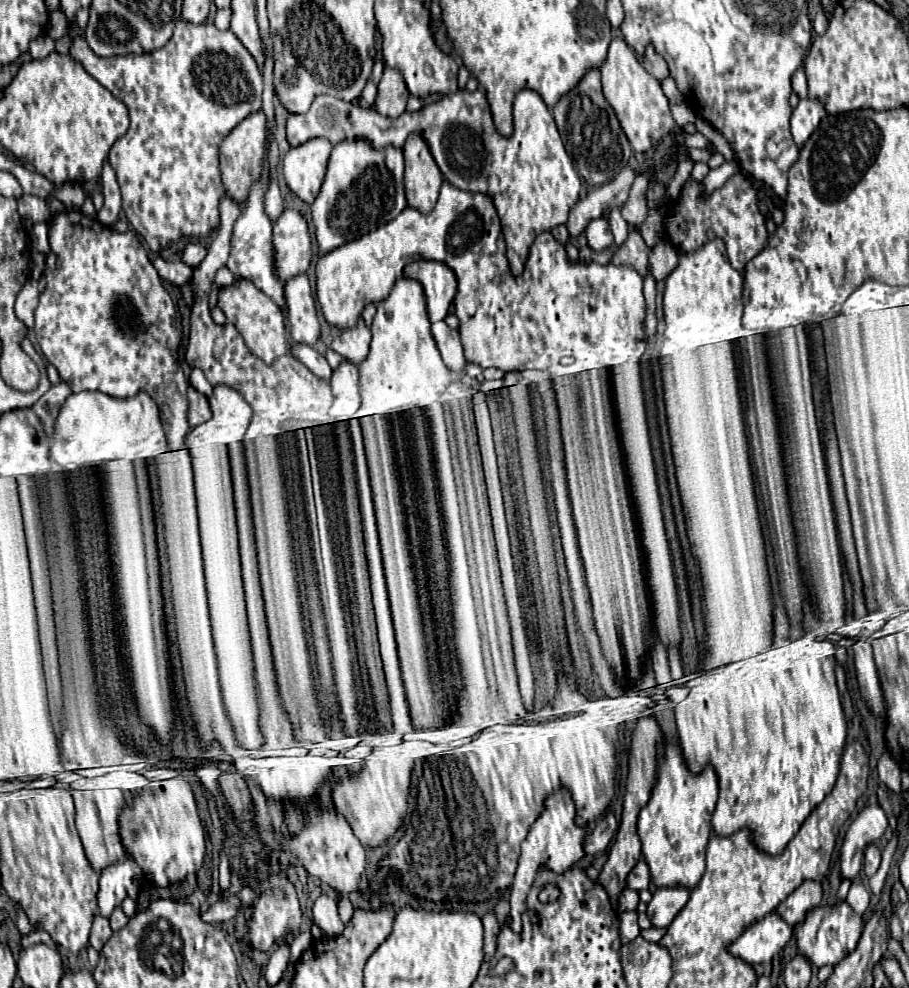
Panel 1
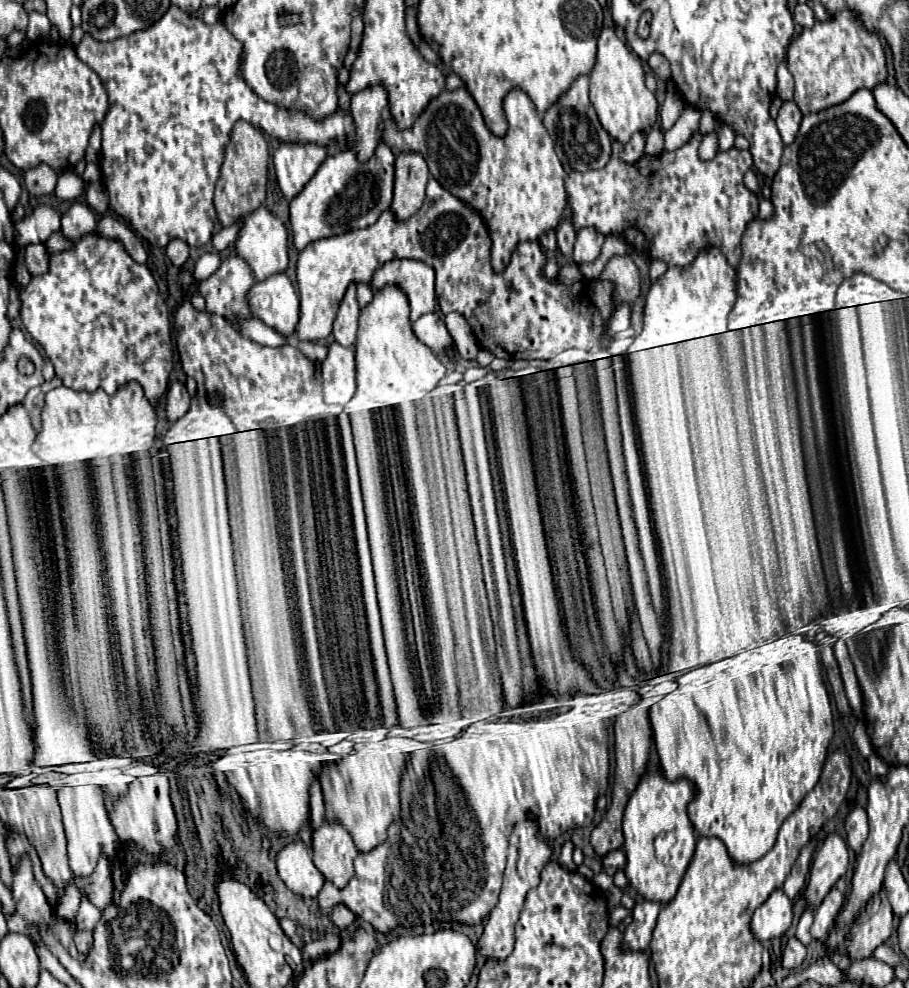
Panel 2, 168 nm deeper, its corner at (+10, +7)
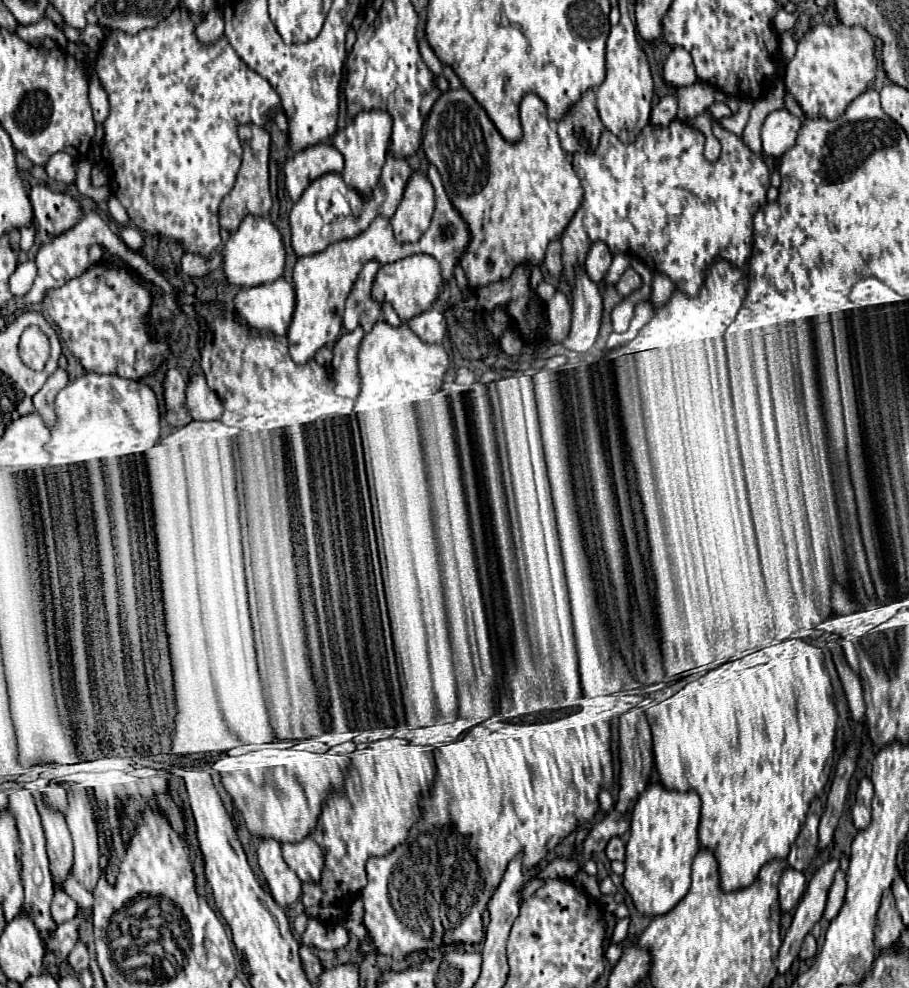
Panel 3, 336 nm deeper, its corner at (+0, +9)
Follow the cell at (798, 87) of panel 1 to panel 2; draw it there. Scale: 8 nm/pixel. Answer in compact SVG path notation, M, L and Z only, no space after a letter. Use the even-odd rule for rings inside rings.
M784 61L778 65L778 95L784 101L794 97L794 79L792 79L792 75L790 75L790 71L788 71Z

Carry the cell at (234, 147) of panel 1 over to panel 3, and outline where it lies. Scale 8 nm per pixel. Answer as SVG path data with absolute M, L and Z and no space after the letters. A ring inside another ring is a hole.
M244 125L240 127L240 139L244 147L244 157L242 157L242 167L238 171L236 185L232 191L222 199L220 203L220 227L234 233L240 225L240 221L246 215L260 215L268 217L268 211L272 207L269 189L269 152L270 152L270 135L256 125Z

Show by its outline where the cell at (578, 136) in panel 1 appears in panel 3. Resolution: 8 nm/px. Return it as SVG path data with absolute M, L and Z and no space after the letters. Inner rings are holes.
M586 91L582 99L558 121L558 137L560 145L566 153L588 153L594 151L598 139L602 135L602 121L596 111L596 95L594 91Z

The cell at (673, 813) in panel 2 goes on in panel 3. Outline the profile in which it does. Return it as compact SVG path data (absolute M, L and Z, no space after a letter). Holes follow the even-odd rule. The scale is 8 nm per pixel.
M660 783L648 785L640 795L626 843L626 871L622 885L640 915L656 917L668 913L690 889L690 865L700 851L698 843L700 797L694 791L668 791Z

